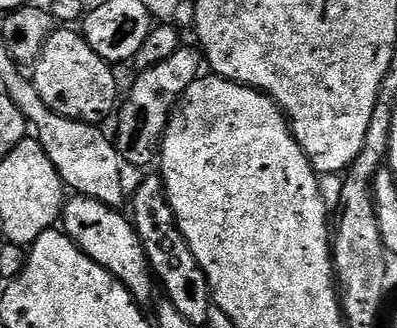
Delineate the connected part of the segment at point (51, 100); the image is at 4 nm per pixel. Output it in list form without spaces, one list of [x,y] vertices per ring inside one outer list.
[[[61,26],[49,35],[37,56],[37,63],[32,65],[31,79],[33,85],[39,90],[39,98],[43,98],[43,102],[47,102],[47,106],[51,110],[55,110],[55,114],[63,114],[67,118],[79,122],[100,125],[105,122],[101,120],[107,119],[108,116],[110,119],[114,115],[119,104],[117,76],[113,73],[116,71],[103,58],[99,58],[99,54],[95,54],[95,50],[91,50],[91,46],[80,31],[72,32],[72,30],[74,30],[72,27]]]

